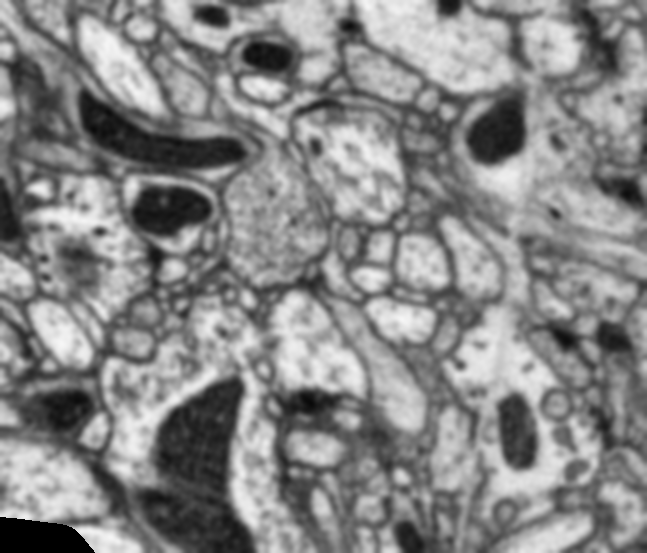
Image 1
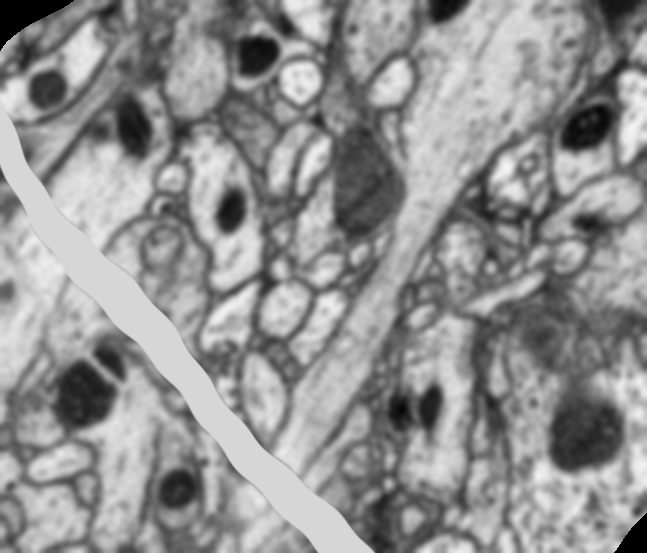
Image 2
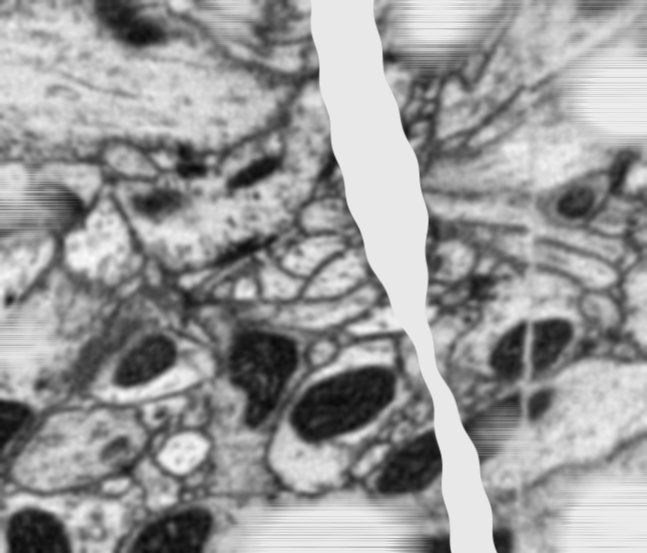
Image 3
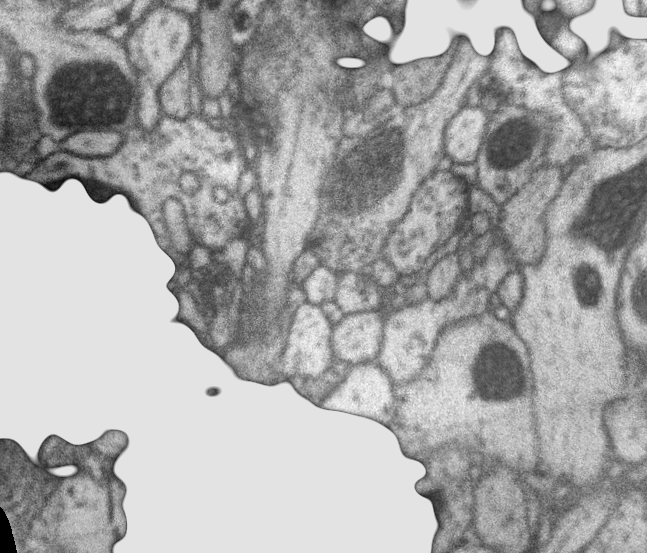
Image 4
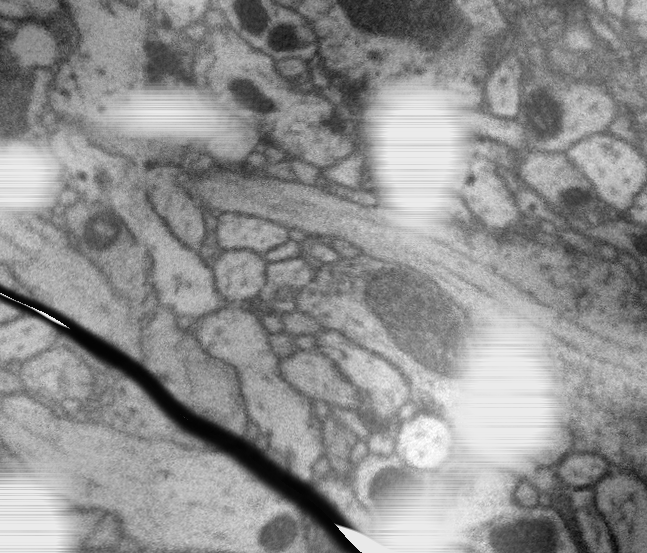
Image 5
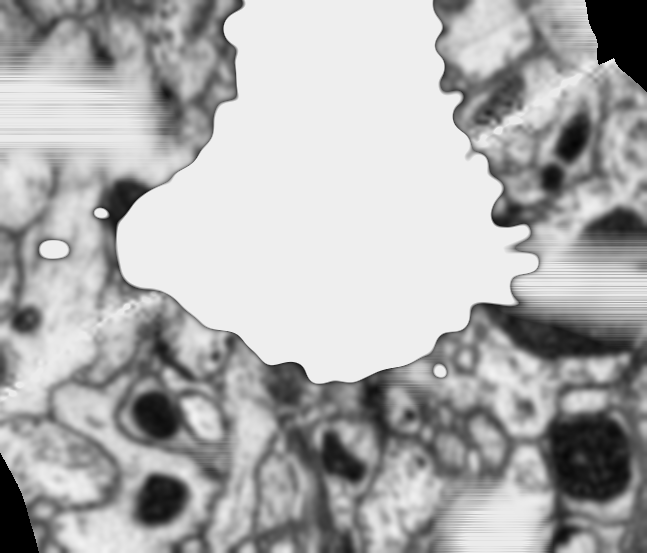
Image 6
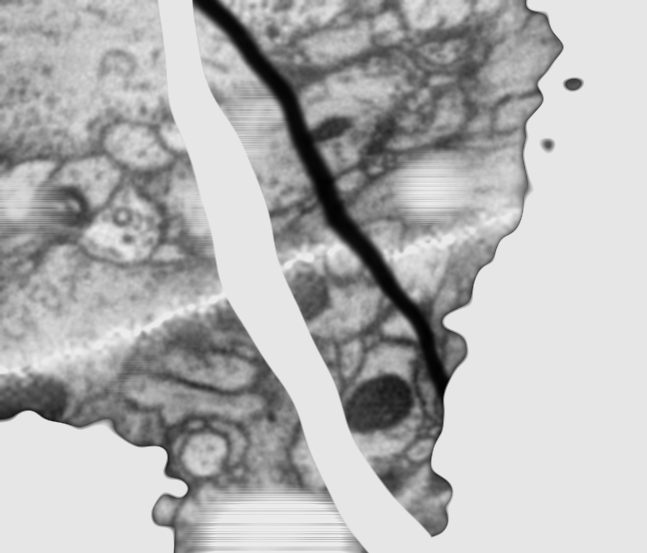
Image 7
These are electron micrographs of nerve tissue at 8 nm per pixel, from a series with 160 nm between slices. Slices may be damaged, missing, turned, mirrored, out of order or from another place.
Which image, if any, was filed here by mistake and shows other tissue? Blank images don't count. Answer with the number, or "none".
none

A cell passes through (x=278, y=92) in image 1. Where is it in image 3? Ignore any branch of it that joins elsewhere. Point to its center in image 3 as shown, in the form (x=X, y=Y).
(x=183, y=451)

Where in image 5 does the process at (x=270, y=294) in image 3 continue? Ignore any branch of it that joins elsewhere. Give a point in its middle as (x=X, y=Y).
(x=289, y=276)

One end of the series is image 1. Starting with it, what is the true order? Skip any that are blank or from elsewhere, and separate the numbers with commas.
1, 6, 4, 5, 2, 7, 3

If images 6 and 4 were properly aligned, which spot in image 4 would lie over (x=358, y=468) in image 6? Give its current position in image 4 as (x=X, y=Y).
(x=309, y=88)

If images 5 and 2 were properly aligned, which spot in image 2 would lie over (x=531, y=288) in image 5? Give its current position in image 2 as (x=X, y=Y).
(x=478, y=112)

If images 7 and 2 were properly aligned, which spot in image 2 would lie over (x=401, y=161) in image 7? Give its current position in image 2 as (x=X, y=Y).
(x=364, y=396)

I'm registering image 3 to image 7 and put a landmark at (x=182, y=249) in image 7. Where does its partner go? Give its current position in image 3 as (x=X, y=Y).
(x=172, y=262)

